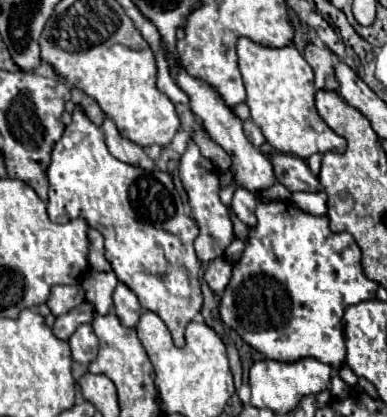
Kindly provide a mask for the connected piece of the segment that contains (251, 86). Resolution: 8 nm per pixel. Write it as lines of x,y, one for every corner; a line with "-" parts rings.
241,38
237,42
237,64
247,88
251,120
275,150
295,154
301,160
307,160
311,154
345,152
345,138
337,136
315,110
313,70
295,46
265,48
249,38

